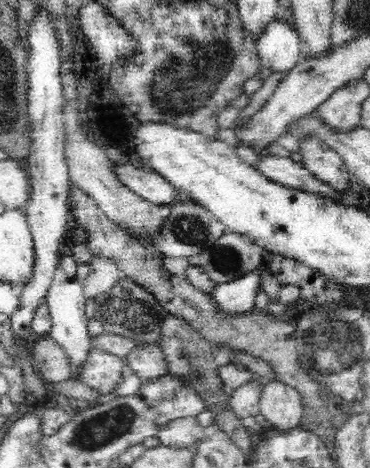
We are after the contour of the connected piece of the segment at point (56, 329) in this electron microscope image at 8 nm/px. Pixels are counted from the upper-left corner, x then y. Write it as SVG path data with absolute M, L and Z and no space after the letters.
M71 255L59 257L54 278L52 279L46 304L50 313L52 326L49 336L65 352L70 363L69 378L73 380L82 380L82 370L85 368L85 362L93 350L92 336L89 335L88 324L90 320L85 313L86 299L83 295L83 286L81 284L82 268L77 264Z

